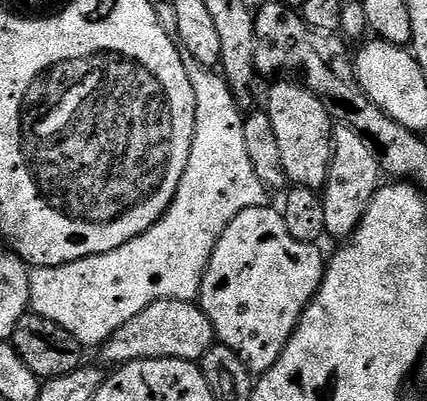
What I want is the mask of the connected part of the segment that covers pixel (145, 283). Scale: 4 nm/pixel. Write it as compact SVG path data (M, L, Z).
M185 57L184 67L186 76L190 76L190 88L194 88L194 140L190 148L190 160L186 160L186 172L182 172L178 192L168 211L146 232L122 244L122 248L61 266L41 266L31 271L28 301L31 313L54 320L54 324L66 328L66 332L70 332L70 336L74 336L74 340L81 342L85 348L103 347L104 341L114 336L114 332L118 332L126 320L134 320L142 308L150 308L150 304L158 300L196 302L200 297L202 276L210 264L210 256L230 220L251 206L269 205L270 191L262 184L262 180L258 180L258 172L254 172L254 164L250 164L250 156L246 152L246 136L242 133L245 115L240 114L237 95L233 94L223 73L213 72L189 57Z

